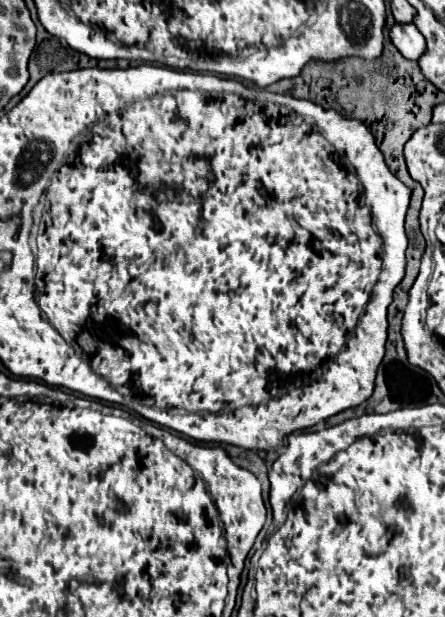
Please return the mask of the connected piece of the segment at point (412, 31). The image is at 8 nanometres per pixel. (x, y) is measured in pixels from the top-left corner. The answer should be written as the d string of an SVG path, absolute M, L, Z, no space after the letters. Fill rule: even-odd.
M396 24L390 30L390 38L400 54L408 60L418 60L426 52L426 40L414 24Z

